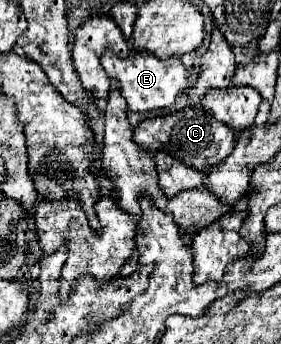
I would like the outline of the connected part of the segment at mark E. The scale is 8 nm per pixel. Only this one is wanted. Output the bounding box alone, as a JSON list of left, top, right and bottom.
[101,53,187,113]

